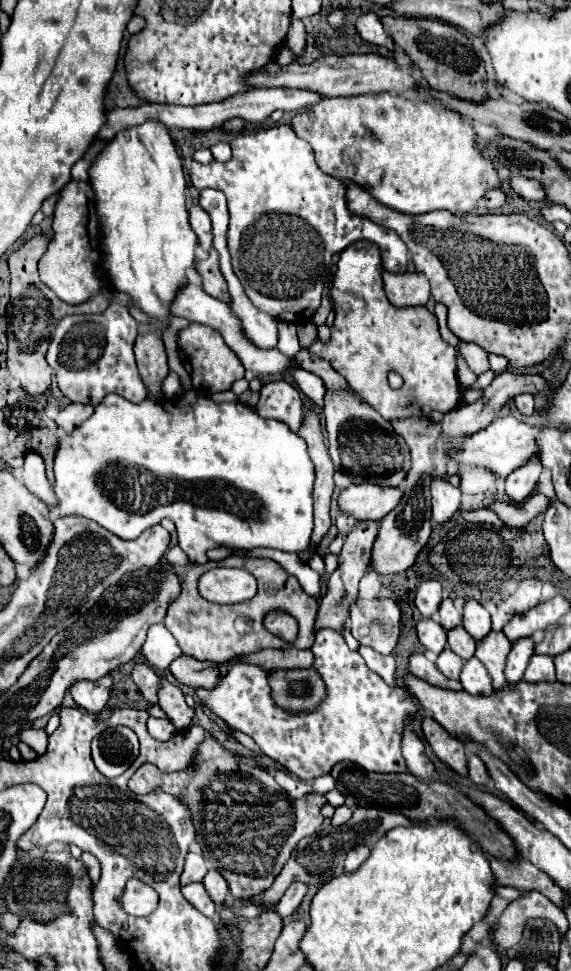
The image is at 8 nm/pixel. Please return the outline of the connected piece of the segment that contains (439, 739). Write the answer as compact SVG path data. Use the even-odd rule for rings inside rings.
M424 717L422 719L422 733L428 741L428 745L432 747L434 755L448 765L452 771L456 771L460 777L466 777L466 753L464 753L464 745L452 737L444 727L440 727L432 717Z

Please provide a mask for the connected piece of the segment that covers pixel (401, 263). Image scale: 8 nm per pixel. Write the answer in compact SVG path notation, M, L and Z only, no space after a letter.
M290 125L262 129L252 135L238 135L232 139L232 159L228 163L196 163L189 168L191 186L196 189L220 189L228 199L230 227L228 251L232 255L232 269L240 279L248 299L264 313L286 323L310 321L322 301L322 269L330 265L334 253L344 251L354 241L370 241L378 245L382 269L390 273L404 273L410 261L404 241L390 229L374 223L368 217L356 215L346 207L346 185L330 181L314 161L312 147L300 139Z

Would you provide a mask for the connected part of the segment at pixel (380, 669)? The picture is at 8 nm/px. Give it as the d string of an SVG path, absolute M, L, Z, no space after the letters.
M364 645L358 649L358 653L364 657L366 665L368 665L372 671L376 671L382 679L386 679L386 683L394 685L396 661L394 661L394 657L392 657L392 655L380 655L380 653L376 653L374 649L364 647Z

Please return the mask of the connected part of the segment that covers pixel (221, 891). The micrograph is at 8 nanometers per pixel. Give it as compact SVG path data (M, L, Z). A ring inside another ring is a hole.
M210 869L210 871L206 873L206 877L204 877L202 883L204 883L206 891L210 893L210 897L212 897L212 901L214 901L216 905L220 905L220 903L226 899L226 895L228 895L228 883L226 883L226 879L220 875L218 869Z

